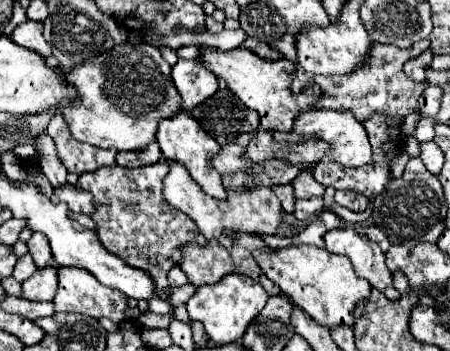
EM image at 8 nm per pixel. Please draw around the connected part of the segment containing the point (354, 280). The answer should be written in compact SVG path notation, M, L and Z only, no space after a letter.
M286 247L276 249L274 253L256 251L254 255L264 275L272 283L276 283L296 307L300 307L310 319L314 319L318 325L326 329L334 329L340 325L352 327L356 307L370 297L370 283L354 273L352 263L340 255L328 253L326 249Z

